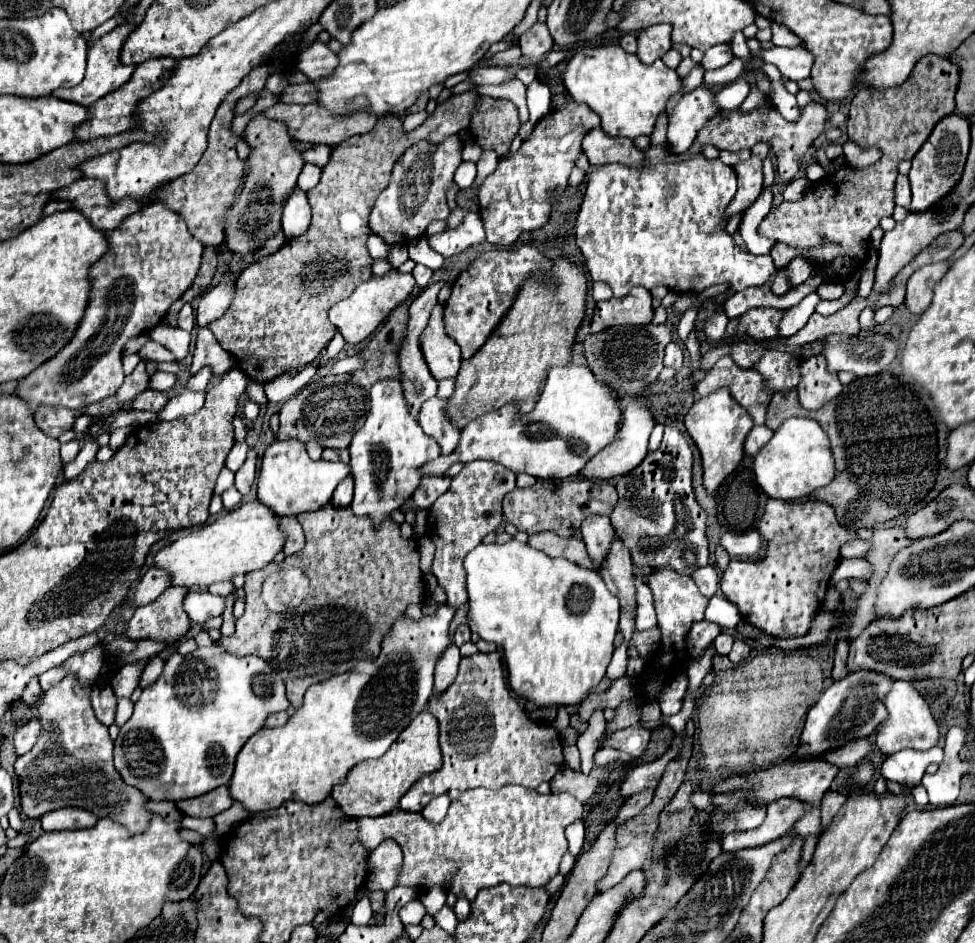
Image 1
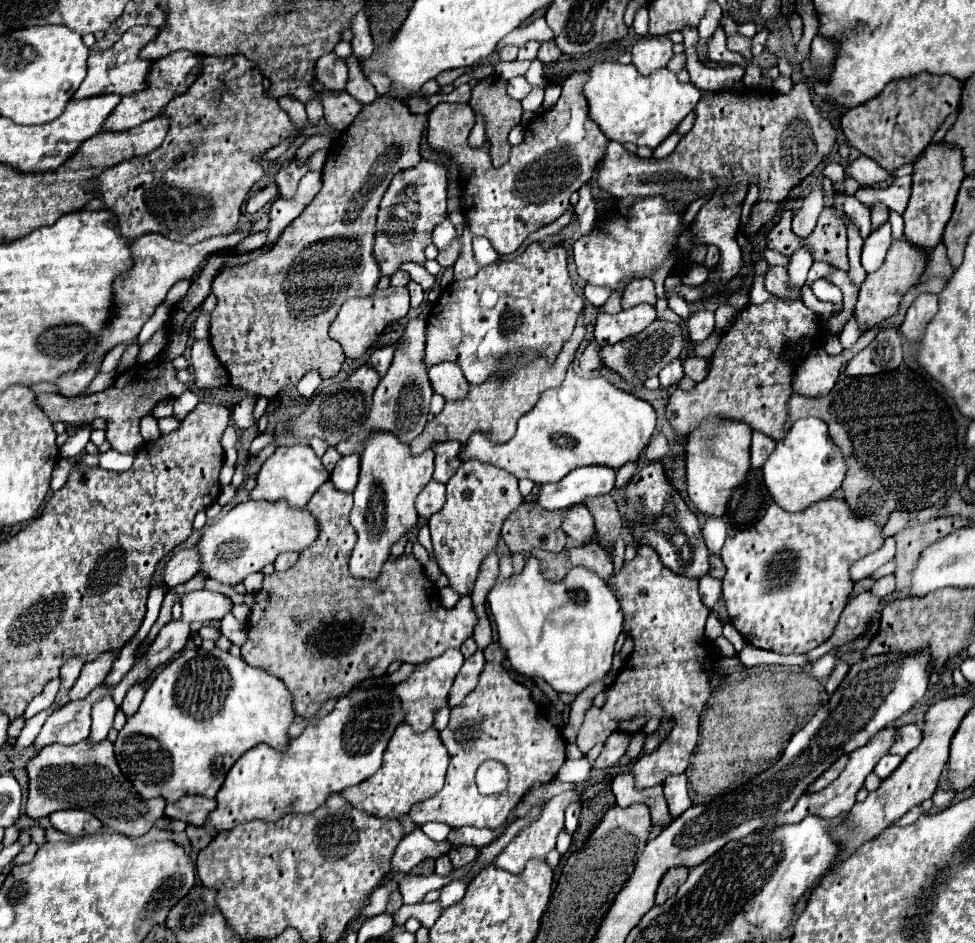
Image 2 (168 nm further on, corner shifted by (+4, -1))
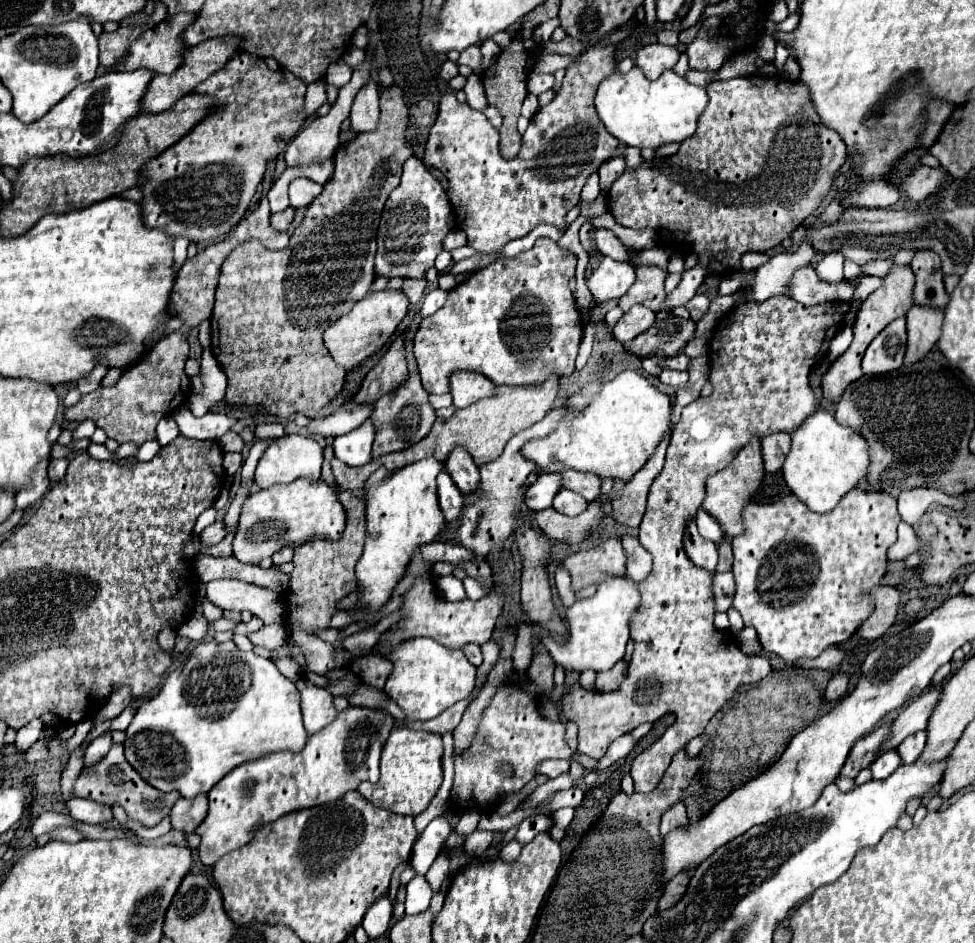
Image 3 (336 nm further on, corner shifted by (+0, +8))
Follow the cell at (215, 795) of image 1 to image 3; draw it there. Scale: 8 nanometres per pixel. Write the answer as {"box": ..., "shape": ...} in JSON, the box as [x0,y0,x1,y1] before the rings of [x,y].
{"box":[171,793,207,833],"shape":[[[199,793],[195,799],[179,797],[171,809],[171,825],[173,829],[193,833],[207,815],[207,795]]]}

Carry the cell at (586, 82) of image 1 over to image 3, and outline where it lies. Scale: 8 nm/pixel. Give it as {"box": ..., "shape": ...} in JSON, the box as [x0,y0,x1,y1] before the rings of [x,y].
{"box":[595,67,707,147],"shape":[[[639,67],[627,73],[615,71],[601,81],[595,95],[595,109],[603,125],[621,143],[633,147],[653,147],[663,143],[683,141],[695,133],[697,117],[707,105],[707,93],[703,87],[691,85],[675,71],[665,71],[659,79],[649,81]]]}

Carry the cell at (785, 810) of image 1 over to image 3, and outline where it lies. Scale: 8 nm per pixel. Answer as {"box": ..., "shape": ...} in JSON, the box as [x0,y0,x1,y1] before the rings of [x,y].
{"box":[877,689,939,755],"shape":[[[931,689],[929,693],[923,693],[919,699],[915,699],[913,703],[909,703],[905,707],[905,711],[901,711],[893,721],[891,721],[891,729],[887,733],[887,737],[883,739],[877,755],[889,751],[889,749],[897,749],[897,745],[907,737],[917,733],[919,729],[927,727],[927,719],[935,707],[939,699],[939,689]]]}

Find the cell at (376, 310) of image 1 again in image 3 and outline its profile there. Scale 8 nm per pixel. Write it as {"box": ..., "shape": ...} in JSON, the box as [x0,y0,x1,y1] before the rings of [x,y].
{"box":[323,289,409,371],"shape":[[[383,289],[377,293],[369,293],[365,295],[365,299],[357,301],[347,315],[343,315],[333,325],[329,325],[329,329],[323,335],[325,345],[331,351],[331,355],[337,359],[337,363],[345,365],[349,371],[389,341],[397,325],[407,315],[407,307],[409,307],[409,299],[401,289]]]}

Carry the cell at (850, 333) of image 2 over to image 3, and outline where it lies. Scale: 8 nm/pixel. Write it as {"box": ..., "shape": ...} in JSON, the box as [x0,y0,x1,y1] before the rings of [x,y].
{"box":[829,327,853,357],"shape":[[[843,327],[841,333],[833,337],[833,343],[831,343],[831,347],[829,347],[829,353],[831,353],[833,357],[839,357],[839,355],[851,345],[851,339],[853,339],[851,327]]]}

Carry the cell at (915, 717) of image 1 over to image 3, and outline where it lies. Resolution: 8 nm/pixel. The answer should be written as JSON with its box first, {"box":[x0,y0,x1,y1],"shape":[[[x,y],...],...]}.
{"box":[898,731,925,764],"shape":[[[917,731],[915,735],[909,735],[898,747],[903,764],[911,764],[923,751],[925,747],[925,731]]]}

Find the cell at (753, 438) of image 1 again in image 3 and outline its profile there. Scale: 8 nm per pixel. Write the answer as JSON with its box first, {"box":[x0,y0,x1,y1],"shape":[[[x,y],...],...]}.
{"box":[761,433,791,473],"shape":[[[773,433],[761,437],[761,451],[767,473],[775,473],[781,469],[781,463],[785,461],[785,455],[789,451],[789,443],[791,443],[789,433]]]}

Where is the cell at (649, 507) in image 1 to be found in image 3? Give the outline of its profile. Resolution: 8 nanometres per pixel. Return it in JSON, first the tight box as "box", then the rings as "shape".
{"box":[683,519,717,571],"shape":[[[689,519],[683,535],[683,547],[687,557],[697,565],[707,571],[715,571],[717,565],[717,545],[713,541],[707,541],[699,535],[695,521]]]}

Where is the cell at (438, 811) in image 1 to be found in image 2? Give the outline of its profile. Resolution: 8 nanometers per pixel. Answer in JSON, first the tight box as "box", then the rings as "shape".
{"box":[421,822,451,842],"shape":[[[427,822],[427,824],[421,826],[421,830],[423,830],[431,840],[435,840],[435,842],[447,840],[447,834],[451,832],[451,828],[449,828],[447,824],[443,824],[443,822]]]}

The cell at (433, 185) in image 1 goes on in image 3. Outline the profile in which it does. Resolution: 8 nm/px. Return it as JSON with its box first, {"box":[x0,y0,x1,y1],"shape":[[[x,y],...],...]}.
{"box":[375,157,451,277],"shape":[[[411,157],[403,165],[401,183],[395,187],[385,201],[381,223],[377,229],[377,257],[375,257],[375,271],[377,275],[385,277],[423,277],[437,253],[441,251],[441,241],[449,233],[447,217],[451,213],[449,199],[439,183],[437,177],[419,161]]]}

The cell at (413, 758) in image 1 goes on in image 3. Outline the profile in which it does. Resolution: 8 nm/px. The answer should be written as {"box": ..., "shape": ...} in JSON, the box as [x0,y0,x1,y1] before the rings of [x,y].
{"box":[359,725,443,815],"shape":[[[395,725],[381,753],[381,779],[377,783],[361,783],[359,793],[381,809],[393,809],[399,815],[419,815],[435,797],[443,781],[443,743],[439,735],[429,731],[413,731],[405,725]]]}

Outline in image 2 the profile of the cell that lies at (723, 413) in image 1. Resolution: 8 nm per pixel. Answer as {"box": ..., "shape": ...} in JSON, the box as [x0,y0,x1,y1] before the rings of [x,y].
{"box":[687,420,751,516],"shape":[[[709,420],[687,444],[687,492],[691,502],[705,516],[725,516],[733,488],[745,482],[751,468],[749,460],[751,428],[743,422]]]}

